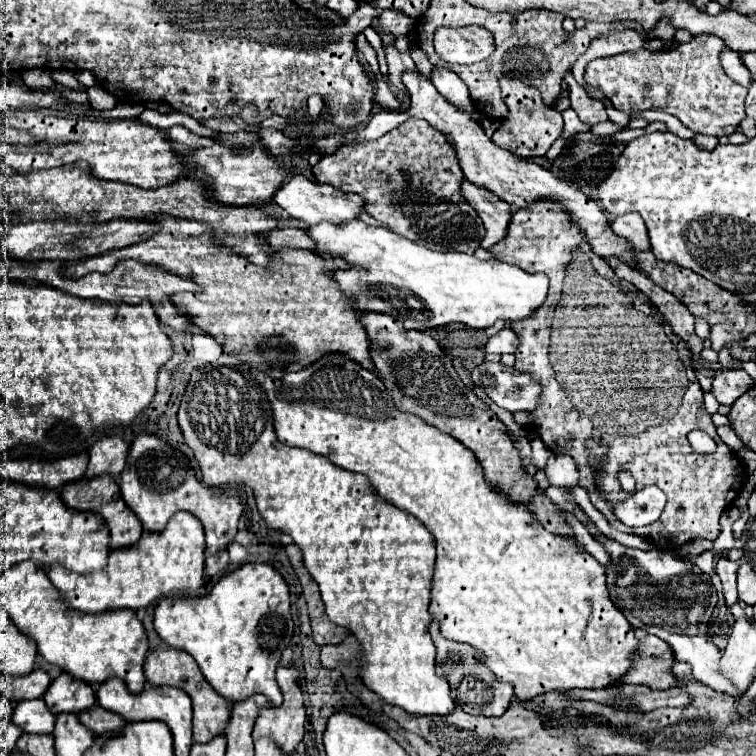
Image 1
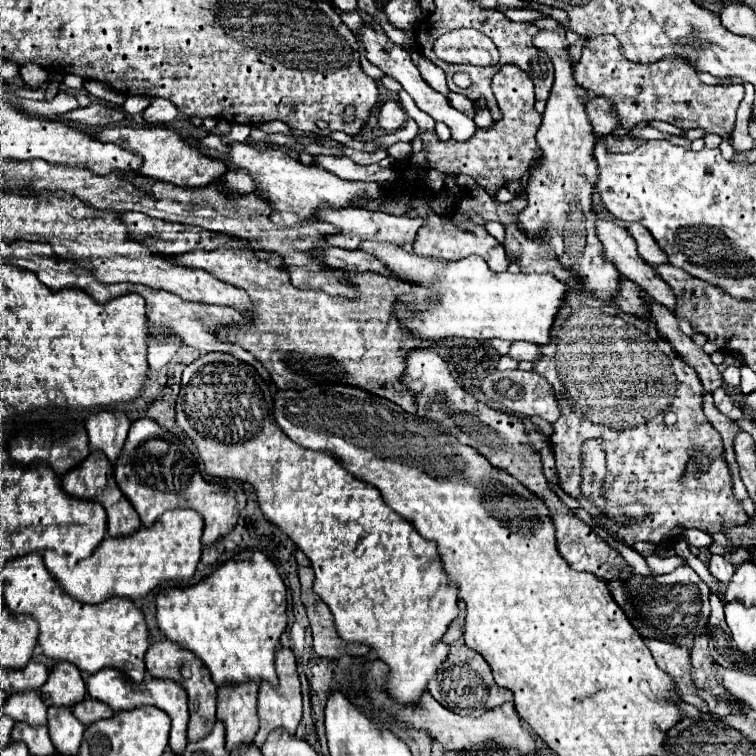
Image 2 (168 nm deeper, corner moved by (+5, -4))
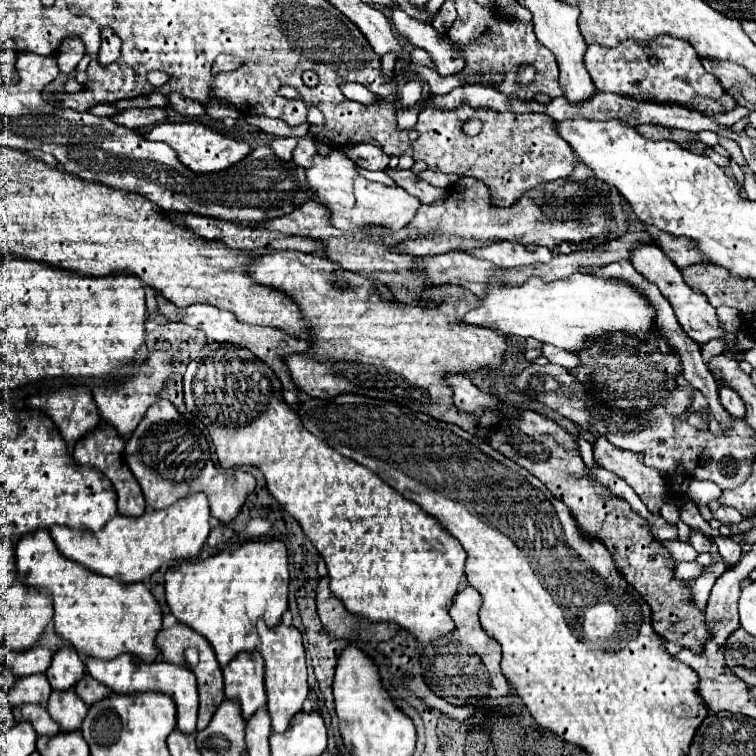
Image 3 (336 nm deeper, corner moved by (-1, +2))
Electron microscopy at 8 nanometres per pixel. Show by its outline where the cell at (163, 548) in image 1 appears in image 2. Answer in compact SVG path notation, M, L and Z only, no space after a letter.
M168 510L152 526L148 526L148 528L142 526L132 536L116 536L116 538L106 536L98 544L98 548L82 562L68 564L66 554L56 552L56 548L44 550L44 562L46 562L46 568L50 570L50 574L60 582L64 592L68 592L72 598L76 598L80 602L100 604L112 596L138 600L138 598L144 598L148 592L152 592L158 584L166 584L166 582L184 584L192 578L192 574L196 572L196 566L198 566L200 554L202 554L202 542L200 542L202 528L204 528L204 520L198 512L194 512L194 510Z

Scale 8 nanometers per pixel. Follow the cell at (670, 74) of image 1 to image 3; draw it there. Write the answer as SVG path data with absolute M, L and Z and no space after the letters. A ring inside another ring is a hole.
M662 36L654 42L654 46L648 46L648 48L630 40L620 42L618 46L612 46L612 48L590 44L584 54L584 64L598 90L616 92L620 96L628 96L640 102L688 106L696 96L718 100L724 94L720 80L704 70L694 48L688 42L678 38ZM650 56L656 56L658 62L650 64L648 62Z

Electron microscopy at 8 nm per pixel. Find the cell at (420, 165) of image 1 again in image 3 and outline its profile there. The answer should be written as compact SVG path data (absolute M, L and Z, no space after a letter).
M506 240L490 242L490 246L484 246L484 248L466 250L466 254L480 258L480 260L490 260L492 264L496 264L500 268L550 262L550 258L552 258L552 250L546 250L546 246L538 246L534 252L528 252L522 244L514 244L514 242L506 242Z

